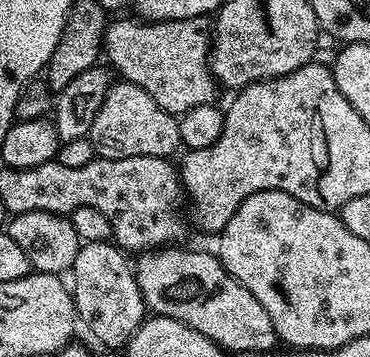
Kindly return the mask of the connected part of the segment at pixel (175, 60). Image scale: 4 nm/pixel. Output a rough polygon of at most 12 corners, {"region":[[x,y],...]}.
{"region":[[212,17],[112,19],[106,63],[178,118],[215,104]]}

